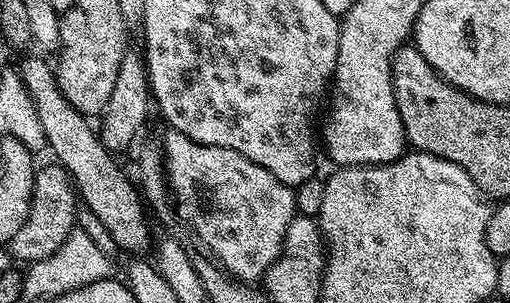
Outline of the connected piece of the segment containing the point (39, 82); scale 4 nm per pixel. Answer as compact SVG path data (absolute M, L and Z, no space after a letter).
M27 56L17 67L17 75L23 82L23 87L31 95L35 103L37 118L41 118L41 126L45 130L46 147L56 161L62 164L70 175L75 191L81 199L82 205L93 212L100 219L102 225L109 230L113 241L124 253L143 254L147 248L147 226L141 208L138 193L133 188L125 173L119 169L114 155L108 152L98 131L93 127L88 117L82 116L76 108L61 94L59 84L55 80L52 65L42 60L44 57Z

